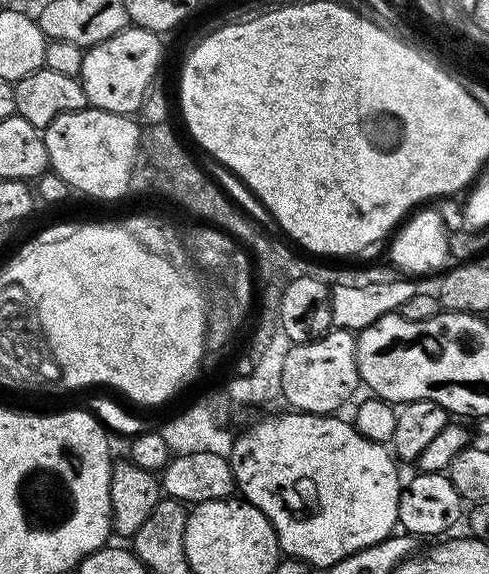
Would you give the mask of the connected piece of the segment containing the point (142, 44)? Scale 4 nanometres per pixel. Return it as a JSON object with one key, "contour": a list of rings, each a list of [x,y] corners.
{"contour":[[[128,25],[121,33],[109,37],[109,41],[101,41],[97,45],[86,48],[78,80],[85,89],[88,104],[118,115],[134,116],[136,113],[142,112],[147,90],[156,82],[155,74],[158,73],[159,66],[163,63],[163,43],[159,39],[162,38],[156,32],[144,27]]]}

